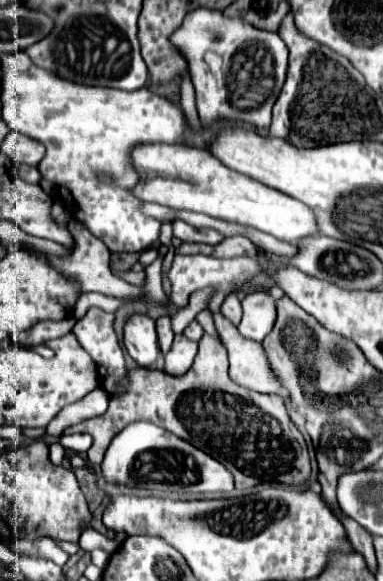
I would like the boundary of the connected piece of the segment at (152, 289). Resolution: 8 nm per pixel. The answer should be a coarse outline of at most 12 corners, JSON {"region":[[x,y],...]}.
{"region":[[159,247],[159,255],[145,271],[145,291],[151,301],[167,303],[161,287],[161,269],[168,248]]}

